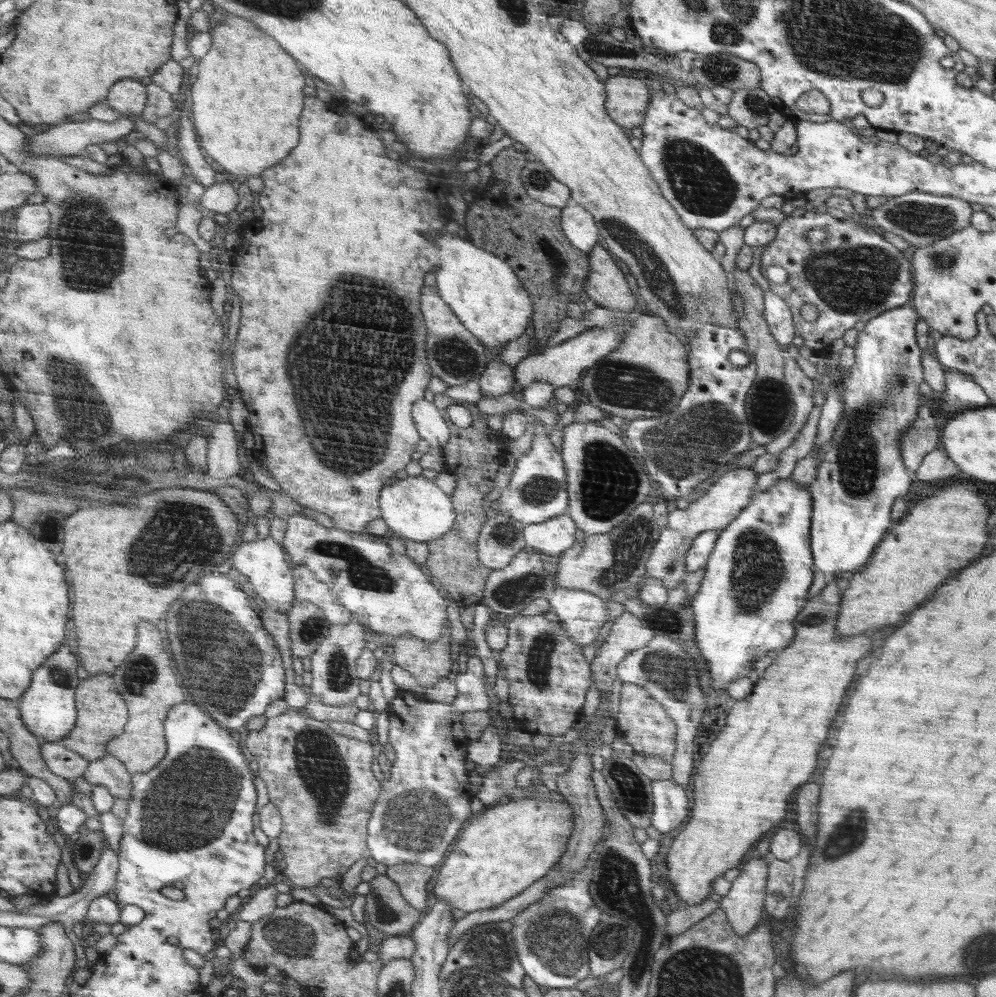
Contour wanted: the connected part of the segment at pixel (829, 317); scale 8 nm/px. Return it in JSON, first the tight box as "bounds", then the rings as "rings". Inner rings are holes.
{"bounds":[760,212,915,351],"rings":[[[806,212],[799,218],[788,216],[763,253],[760,270],[764,277],[768,266],[782,266],[788,272],[786,283],[777,284],[767,279],[770,291],[788,302],[794,315],[795,333],[802,336],[804,346],[813,351],[830,348],[835,340],[854,328],[856,322],[867,323],[879,314],[906,304],[915,290],[913,268],[898,248],[852,220],[838,220],[827,213]],[[814,229],[827,234],[823,243],[808,238],[807,232]],[[804,304],[817,307],[816,320],[804,320],[801,315]]]}

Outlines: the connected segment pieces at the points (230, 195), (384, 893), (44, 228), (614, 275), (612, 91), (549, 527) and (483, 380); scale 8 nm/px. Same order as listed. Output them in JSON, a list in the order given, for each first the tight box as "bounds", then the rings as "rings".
[{"bounds":[199,183,239,215],"rings":[[[214,183],[205,188],[204,194],[199,198],[199,205],[215,214],[233,215],[239,203],[236,184]]]},{"bounds":[365,874,424,936],"rings":[[[378,874],[368,882],[371,891],[365,900],[366,921],[388,936],[410,933],[424,912],[412,908],[402,898],[398,885],[386,875]]]},{"bounds":[14,203,52,243],"rings":[[[45,203],[28,204],[19,208],[14,221],[17,238],[22,243],[42,240],[48,237],[52,224],[52,212]]]},{"bounds":[585,244,636,313],"rings":[[[596,244],[585,255],[590,260],[586,279],[586,294],[597,305],[622,313],[636,311],[636,296],[630,292],[624,274],[614,264],[605,248]]]},{"bounds":[607,76,651,129],"rings":[[[609,76],[607,83],[607,113],[625,129],[640,127],[651,102],[647,81],[628,76]]]},{"bounds":[522,514,578,554],"rings":[[[568,514],[552,517],[538,524],[528,524],[522,531],[527,549],[542,554],[562,554],[575,543],[578,527]]]},{"bounds":[479,355,514,398],"rings":[[[498,355],[496,359],[492,359],[492,363],[486,366],[485,371],[479,377],[483,396],[493,396],[494,398],[510,393],[514,388],[514,382],[513,368],[503,364]]]}]

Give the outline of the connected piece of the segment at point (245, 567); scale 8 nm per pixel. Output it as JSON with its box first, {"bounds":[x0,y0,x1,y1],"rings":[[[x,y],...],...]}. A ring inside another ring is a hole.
{"bounds":[232,536,295,613],"rings":[[[268,536],[266,539],[256,539],[250,542],[241,542],[234,550],[232,559],[234,566],[239,573],[247,577],[248,583],[260,599],[264,600],[266,606],[276,608],[278,612],[288,613],[294,607],[295,578],[292,576],[290,566],[286,564],[282,546],[274,538]]]}

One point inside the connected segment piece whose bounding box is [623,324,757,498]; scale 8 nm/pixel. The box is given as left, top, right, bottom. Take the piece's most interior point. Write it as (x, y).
(709, 428)

